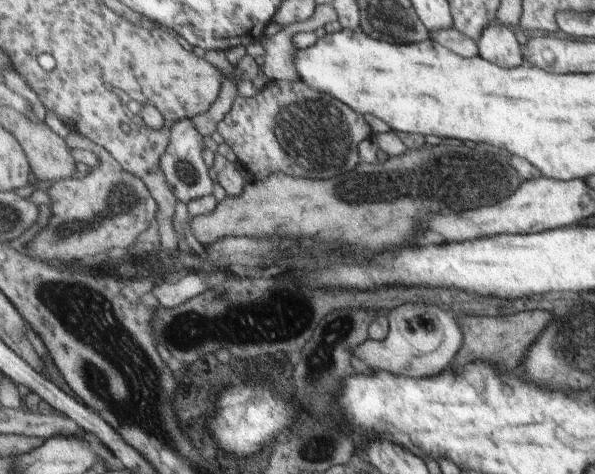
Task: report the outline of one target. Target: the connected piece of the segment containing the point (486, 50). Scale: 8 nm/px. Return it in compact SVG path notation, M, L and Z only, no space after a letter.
M497 20L483 30L477 45L479 56L496 66L513 69L527 64L513 29Z

